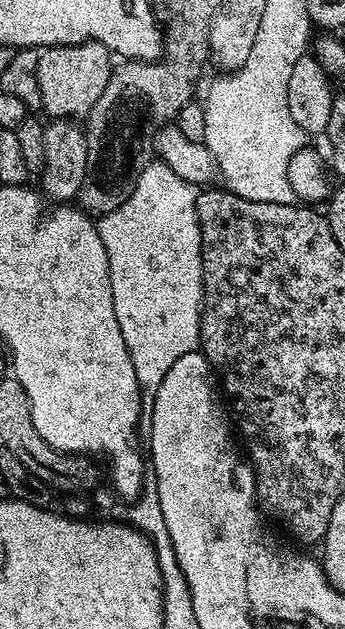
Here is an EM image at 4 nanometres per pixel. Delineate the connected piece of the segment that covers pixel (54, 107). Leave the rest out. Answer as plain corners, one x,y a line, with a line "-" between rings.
97,41
77,45
50,45
38,59
38,91
42,91
42,109
52,119
84,119
98,103
114,68
113,54

